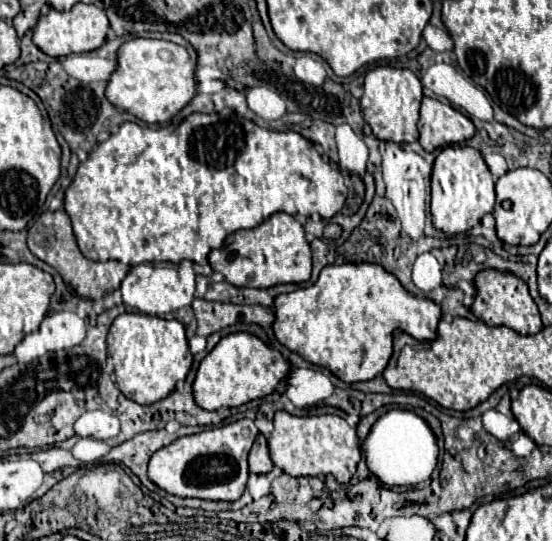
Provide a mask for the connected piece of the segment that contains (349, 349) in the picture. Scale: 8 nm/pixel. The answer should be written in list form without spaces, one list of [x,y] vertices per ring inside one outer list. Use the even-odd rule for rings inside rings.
[[[369,262],[361,264],[341,264],[341,266],[325,266],[319,274],[319,280],[309,288],[299,288],[289,294],[281,294],[275,298],[275,336],[289,350],[301,354],[305,360],[329,368],[337,378],[347,384],[373,380],[383,374],[389,358],[393,354],[393,334],[401,330],[415,340],[431,342],[435,340],[437,326],[441,322],[441,306],[429,298],[415,296],[407,292],[401,282],[383,266],[375,266]]]

